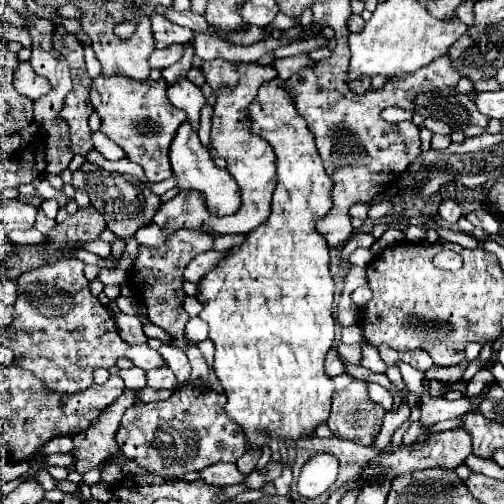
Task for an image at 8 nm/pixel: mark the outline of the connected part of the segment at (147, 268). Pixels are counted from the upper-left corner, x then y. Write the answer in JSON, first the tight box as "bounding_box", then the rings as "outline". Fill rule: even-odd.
{"bounding_box":[129,230,213,348],"outline":[[[179,230],[161,248],[149,250],[149,248],[141,246],[139,256],[133,264],[133,270],[129,274],[131,284],[135,288],[135,294],[139,294],[139,298],[145,302],[145,306],[149,310],[149,320],[155,326],[163,328],[173,338],[173,344],[179,346],[179,348],[183,348],[189,342],[185,338],[185,324],[187,324],[189,316],[181,308],[181,302],[185,298],[183,270],[193,256],[197,256],[199,252],[211,250],[211,246],[213,246],[213,236],[211,234],[195,232],[195,230]]]}

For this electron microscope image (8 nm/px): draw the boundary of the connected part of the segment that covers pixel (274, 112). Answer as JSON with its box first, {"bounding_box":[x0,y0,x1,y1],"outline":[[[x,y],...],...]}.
{"bounding_box":[197,52,335,448],"outline":[[[307,52],[289,58],[275,58],[271,62],[277,70],[277,78],[262,84],[257,98],[248,109],[251,134],[265,138],[277,156],[277,186],[273,192],[271,214],[265,224],[245,234],[243,244],[229,248],[225,258],[199,280],[197,298],[205,306],[199,318],[209,324],[209,340],[215,346],[213,368],[227,396],[225,412],[243,428],[247,444],[253,448],[267,446],[267,440],[263,438],[265,434],[283,436],[285,440],[311,436],[315,426],[329,418],[331,408],[329,402],[333,384],[323,370],[323,362],[335,338],[335,320],[331,316],[335,282],[329,270],[329,248],[317,232],[317,220],[321,220],[321,216],[325,216],[333,206],[333,180],[327,176],[327,170],[317,154],[313,134],[309,132],[305,120],[297,114],[289,90],[279,86],[309,64],[311,58]]]}

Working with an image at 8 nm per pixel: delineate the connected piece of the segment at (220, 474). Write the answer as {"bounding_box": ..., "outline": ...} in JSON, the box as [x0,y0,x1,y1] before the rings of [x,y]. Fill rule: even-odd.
{"bounding_box":[201,462,245,486],"outline":[[[217,462],[201,470],[201,480],[211,486],[229,486],[229,484],[241,484],[245,480],[245,474],[233,462]]]}

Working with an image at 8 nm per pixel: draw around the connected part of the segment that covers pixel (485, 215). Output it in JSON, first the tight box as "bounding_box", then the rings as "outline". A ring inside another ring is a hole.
{"bounding_box":[467,210,499,236],"outline":[[[487,210],[471,212],[471,214],[467,214],[467,220],[469,220],[473,226],[483,228],[489,236],[493,236],[493,234],[497,234],[497,232],[499,232],[499,222],[497,222],[497,220],[495,220],[495,216],[493,216],[491,212],[487,212]]]}

